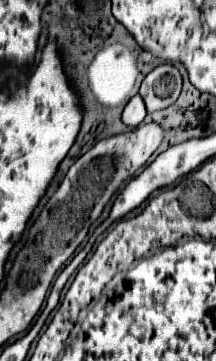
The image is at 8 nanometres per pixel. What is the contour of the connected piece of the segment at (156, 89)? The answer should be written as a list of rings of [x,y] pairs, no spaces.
[[[172,63],[158,65],[144,77],[140,85],[140,95],[146,103],[148,113],[170,107],[178,99],[180,91],[182,91],[182,75],[178,67]]]

